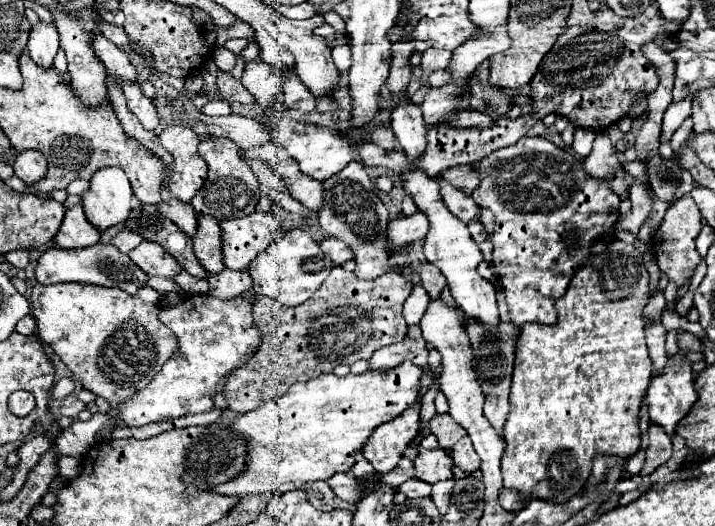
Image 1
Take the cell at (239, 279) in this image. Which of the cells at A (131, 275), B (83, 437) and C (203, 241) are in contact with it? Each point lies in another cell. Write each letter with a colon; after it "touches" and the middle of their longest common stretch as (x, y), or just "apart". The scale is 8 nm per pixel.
A: apart
B: touches (221, 300)
C: touches (217, 272)

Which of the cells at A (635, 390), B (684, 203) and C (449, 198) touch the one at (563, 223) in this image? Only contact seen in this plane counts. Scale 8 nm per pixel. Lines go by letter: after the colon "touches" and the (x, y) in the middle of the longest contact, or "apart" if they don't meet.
A: touches (558, 298)
B: apart
C: touches (474, 201)

